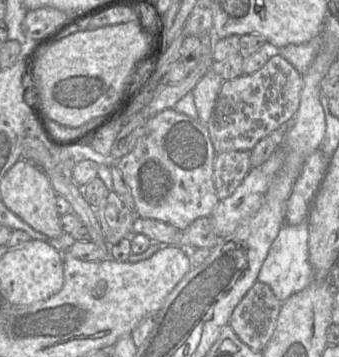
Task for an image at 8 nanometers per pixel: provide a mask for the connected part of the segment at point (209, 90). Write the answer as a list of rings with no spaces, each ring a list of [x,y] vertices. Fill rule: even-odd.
[[[209,69],[192,90],[198,120],[203,125],[207,125],[212,115],[223,81],[219,74]]]

